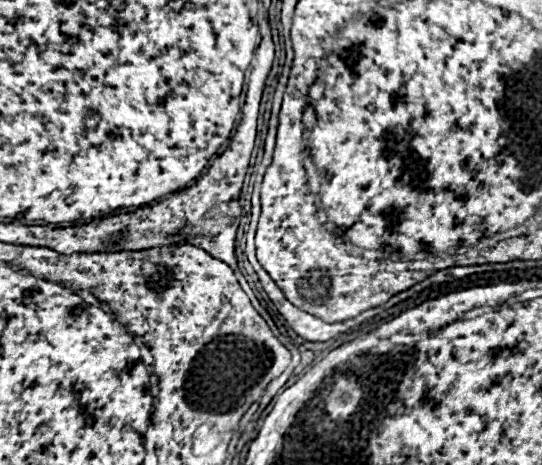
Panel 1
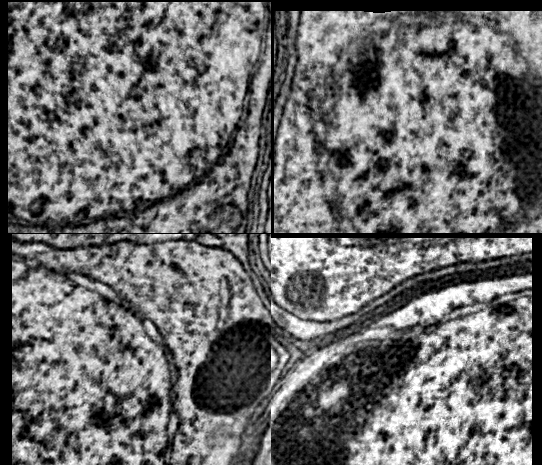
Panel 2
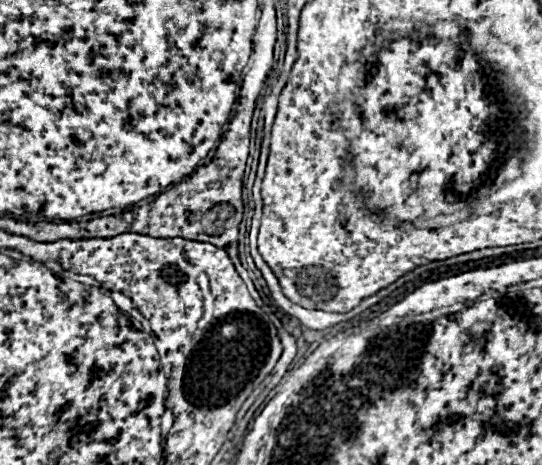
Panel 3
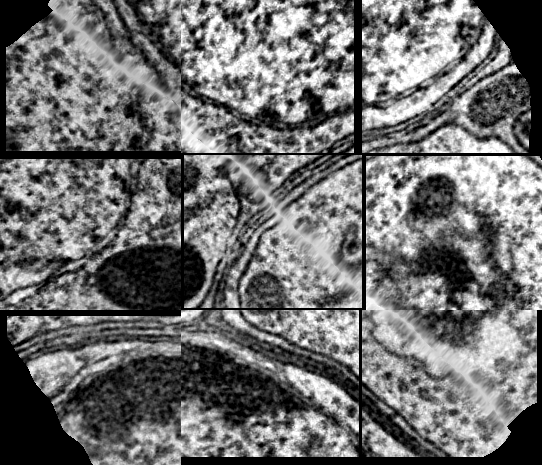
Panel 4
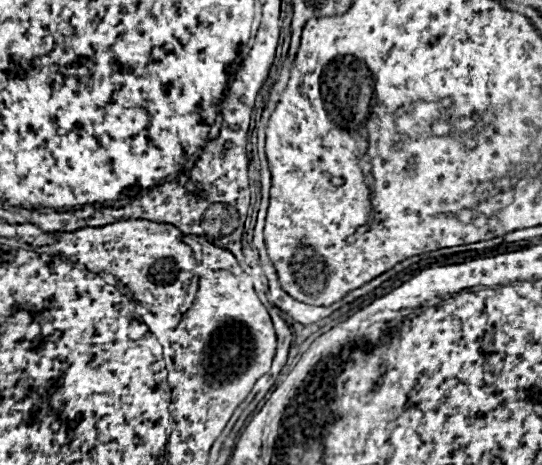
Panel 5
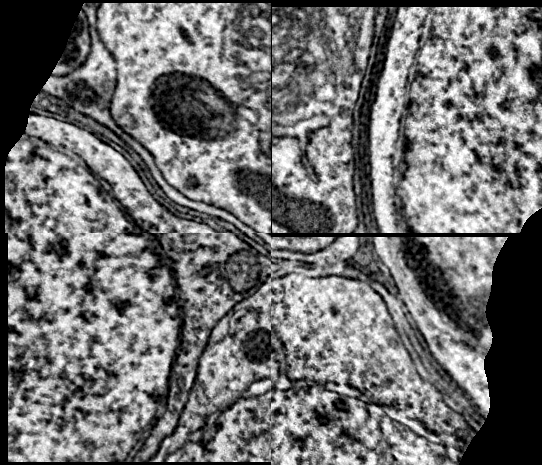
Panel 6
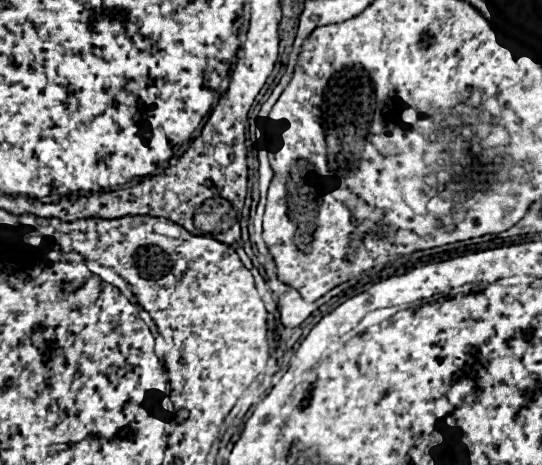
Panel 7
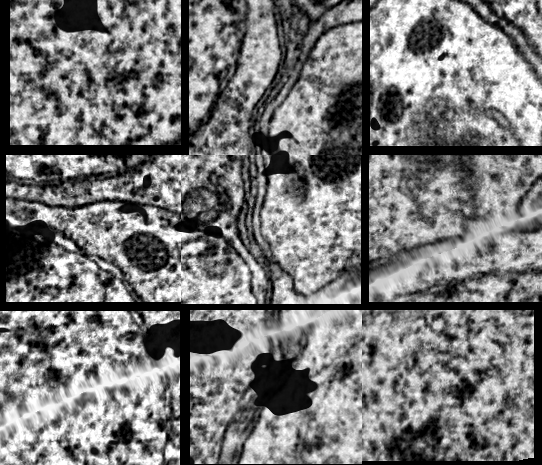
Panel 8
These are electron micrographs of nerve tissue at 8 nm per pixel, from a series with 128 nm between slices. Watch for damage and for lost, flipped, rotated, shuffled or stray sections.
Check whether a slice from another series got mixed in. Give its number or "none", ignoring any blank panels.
none

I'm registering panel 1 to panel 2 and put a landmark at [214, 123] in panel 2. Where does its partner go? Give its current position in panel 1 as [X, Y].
[206, 121]

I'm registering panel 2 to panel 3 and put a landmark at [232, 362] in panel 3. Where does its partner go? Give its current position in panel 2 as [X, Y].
[244, 363]

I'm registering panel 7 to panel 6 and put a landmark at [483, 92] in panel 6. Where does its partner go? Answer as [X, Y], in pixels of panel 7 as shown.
[496, 357]

